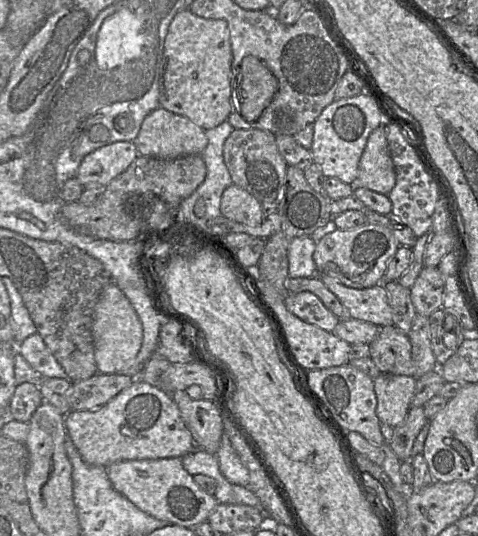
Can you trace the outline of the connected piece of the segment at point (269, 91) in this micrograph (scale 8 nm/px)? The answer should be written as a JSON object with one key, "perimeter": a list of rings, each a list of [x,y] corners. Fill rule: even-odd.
{"perimeter":[[[248,55],[241,61],[241,115],[248,122],[257,121],[278,90],[278,80],[257,57]]]}

